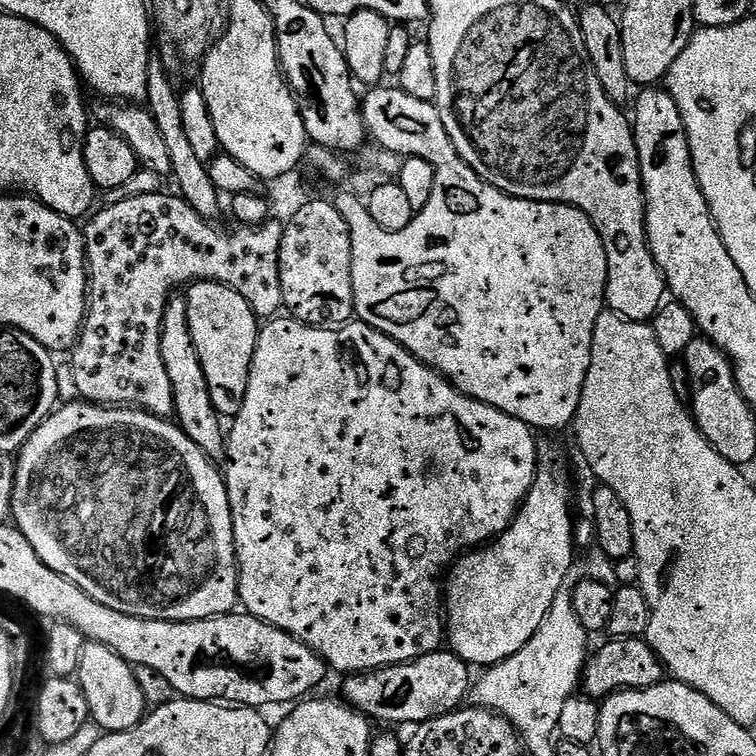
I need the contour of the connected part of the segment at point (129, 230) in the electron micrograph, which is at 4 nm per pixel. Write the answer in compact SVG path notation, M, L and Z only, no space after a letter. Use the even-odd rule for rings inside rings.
M164 192L128 196L98 212L82 228L90 287L84 327L80 330L80 339L70 352L72 384L80 391L81 401L143 408L155 416L171 417L176 407L170 374L166 374L166 362L162 362L160 328L164 325L166 306L179 289L176 287L179 284L188 286L193 282L214 280L242 294L258 318L275 317L279 313L276 311L284 308L280 277L284 224L269 218L262 224L237 223L236 228L224 228L220 232L219 223L198 214L182 195L167 196Z

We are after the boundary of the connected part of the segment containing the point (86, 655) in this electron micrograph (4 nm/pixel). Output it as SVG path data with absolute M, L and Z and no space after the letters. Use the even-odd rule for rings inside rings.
M85 643L80 659L78 679L86 694L91 719L105 733L130 730L146 715L144 692L140 680L135 676L133 665L128 664L114 650L101 644Z

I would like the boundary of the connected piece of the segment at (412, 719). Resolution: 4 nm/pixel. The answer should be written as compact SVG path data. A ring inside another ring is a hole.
M437 650L419 656L409 664L391 664L385 668L375 668L372 672L358 672L347 677L343 699L358 712L373 721L385 720L385 725L425 724L436 716L454 712L469 699L474 683L469 665L451 650Z

